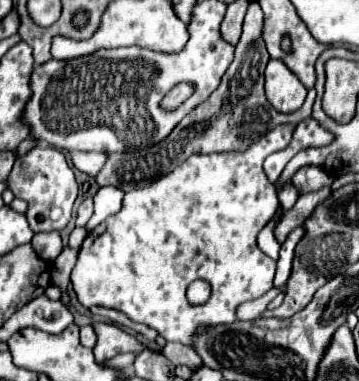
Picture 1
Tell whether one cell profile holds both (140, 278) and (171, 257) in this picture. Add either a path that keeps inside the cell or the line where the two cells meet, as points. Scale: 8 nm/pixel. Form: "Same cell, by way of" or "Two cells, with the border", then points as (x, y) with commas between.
Same cell, by way of (156, 269)

